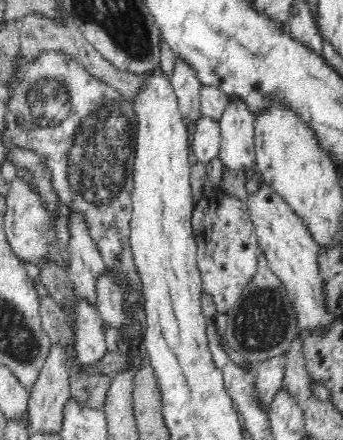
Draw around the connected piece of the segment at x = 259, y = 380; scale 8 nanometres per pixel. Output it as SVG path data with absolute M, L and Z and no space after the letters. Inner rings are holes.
M285 355L267 358L255 364L255 386L260 402L269 410L270 403L277 395L277 390L283 386Z

